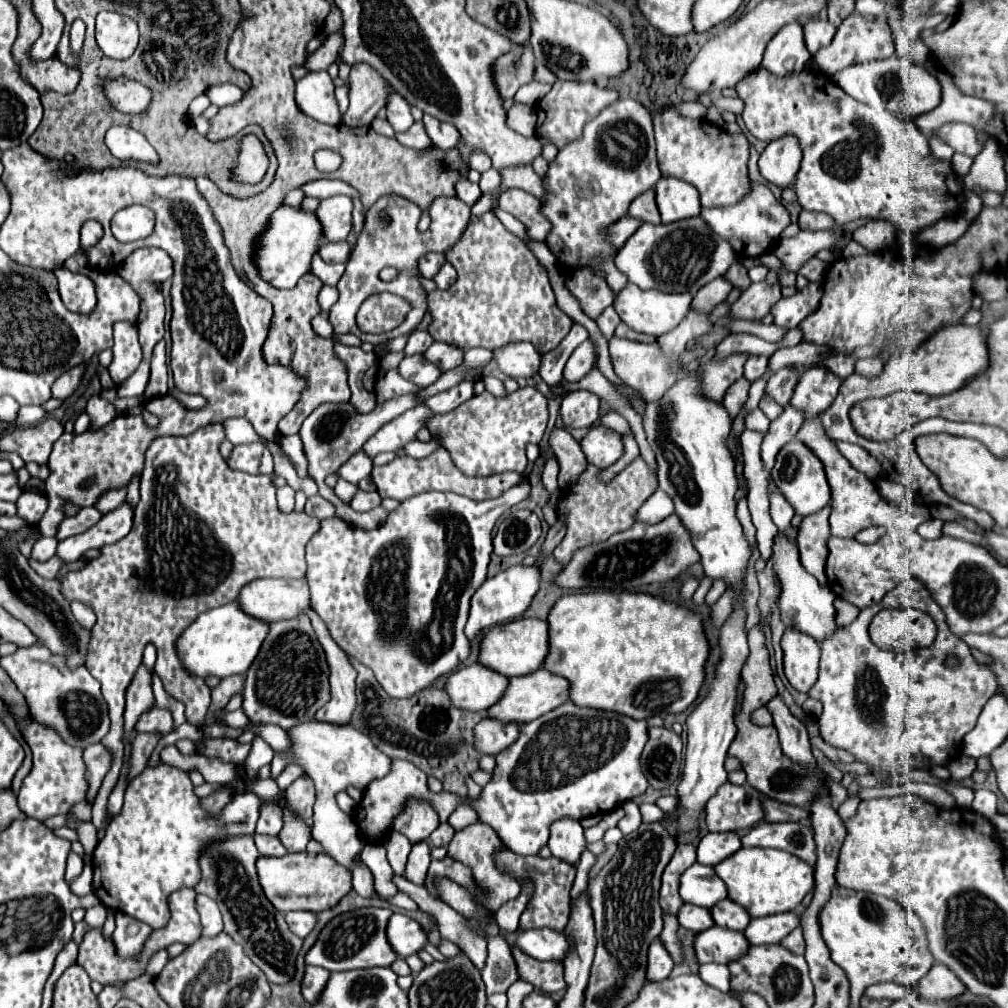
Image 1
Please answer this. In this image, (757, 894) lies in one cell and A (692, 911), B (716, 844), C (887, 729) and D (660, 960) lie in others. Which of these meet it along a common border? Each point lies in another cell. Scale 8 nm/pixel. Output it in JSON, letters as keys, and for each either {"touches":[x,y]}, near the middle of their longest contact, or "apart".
{"A":"apart","B":{"touches":[728,856]},"C":"apart","D":"apart"}

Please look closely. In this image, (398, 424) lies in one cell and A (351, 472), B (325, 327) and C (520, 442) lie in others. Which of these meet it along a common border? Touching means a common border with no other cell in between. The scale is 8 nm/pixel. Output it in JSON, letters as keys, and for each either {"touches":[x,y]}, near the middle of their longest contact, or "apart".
{"A":{"touches":[366,454]},"B":"apart","C":{"touches":[427,419]}}

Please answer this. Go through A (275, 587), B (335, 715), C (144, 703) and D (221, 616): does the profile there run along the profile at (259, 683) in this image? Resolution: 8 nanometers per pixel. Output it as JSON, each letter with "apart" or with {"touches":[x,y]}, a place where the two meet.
{"A":{"touches":[287,618]},"B":{"touches":[325,659]},"C":"apart","D":{"touches":[258,649]}}

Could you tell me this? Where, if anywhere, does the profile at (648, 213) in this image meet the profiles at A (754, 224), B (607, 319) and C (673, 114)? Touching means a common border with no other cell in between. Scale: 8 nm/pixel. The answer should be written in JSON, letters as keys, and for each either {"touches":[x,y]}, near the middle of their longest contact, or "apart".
{"A":"apart","B":"apart","C":"apart"}

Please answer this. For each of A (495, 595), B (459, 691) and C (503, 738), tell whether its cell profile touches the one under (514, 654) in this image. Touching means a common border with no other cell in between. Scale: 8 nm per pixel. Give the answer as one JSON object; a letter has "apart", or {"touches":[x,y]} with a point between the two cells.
{"A":{"touches":[502,623]},"B":{"touches":[492,670]},"C":"apart"}

